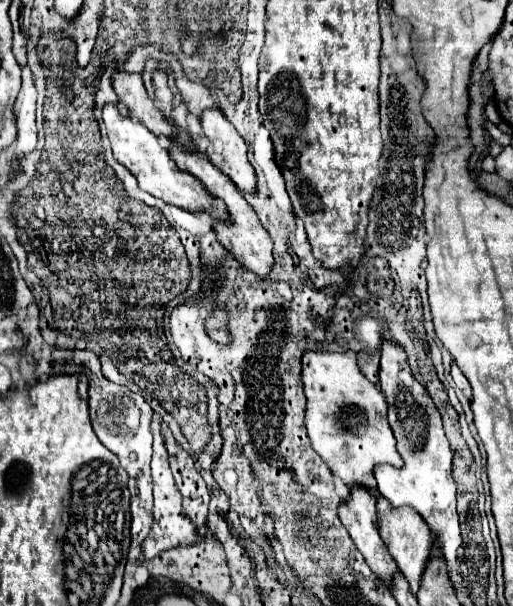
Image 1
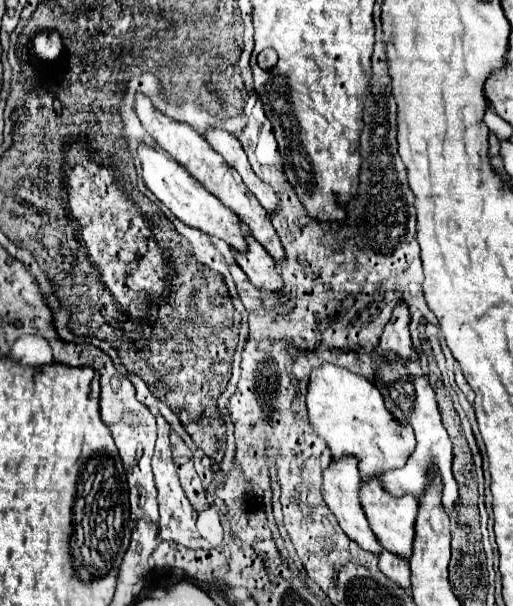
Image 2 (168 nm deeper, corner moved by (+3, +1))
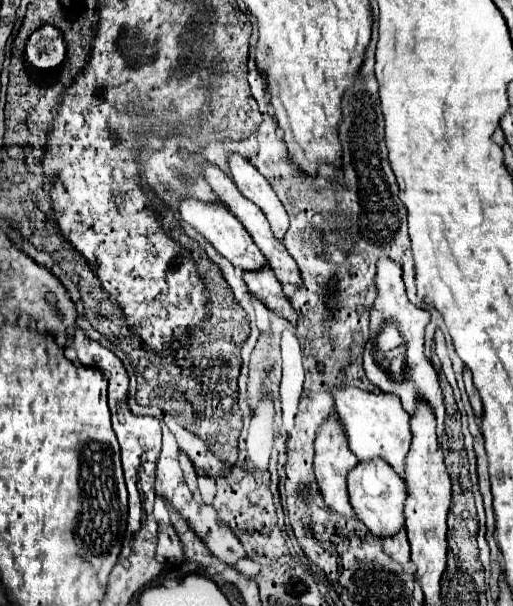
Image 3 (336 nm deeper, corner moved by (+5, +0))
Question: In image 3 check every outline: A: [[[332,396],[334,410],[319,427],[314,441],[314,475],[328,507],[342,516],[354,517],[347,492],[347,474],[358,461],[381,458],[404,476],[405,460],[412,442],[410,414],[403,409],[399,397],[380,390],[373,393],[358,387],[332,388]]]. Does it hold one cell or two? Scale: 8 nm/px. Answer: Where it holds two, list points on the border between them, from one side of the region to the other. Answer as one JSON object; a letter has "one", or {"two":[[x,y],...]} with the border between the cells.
{"A":{"two":[[334,411],[334,415],[345,434],[346,443],[358,460]]}}

